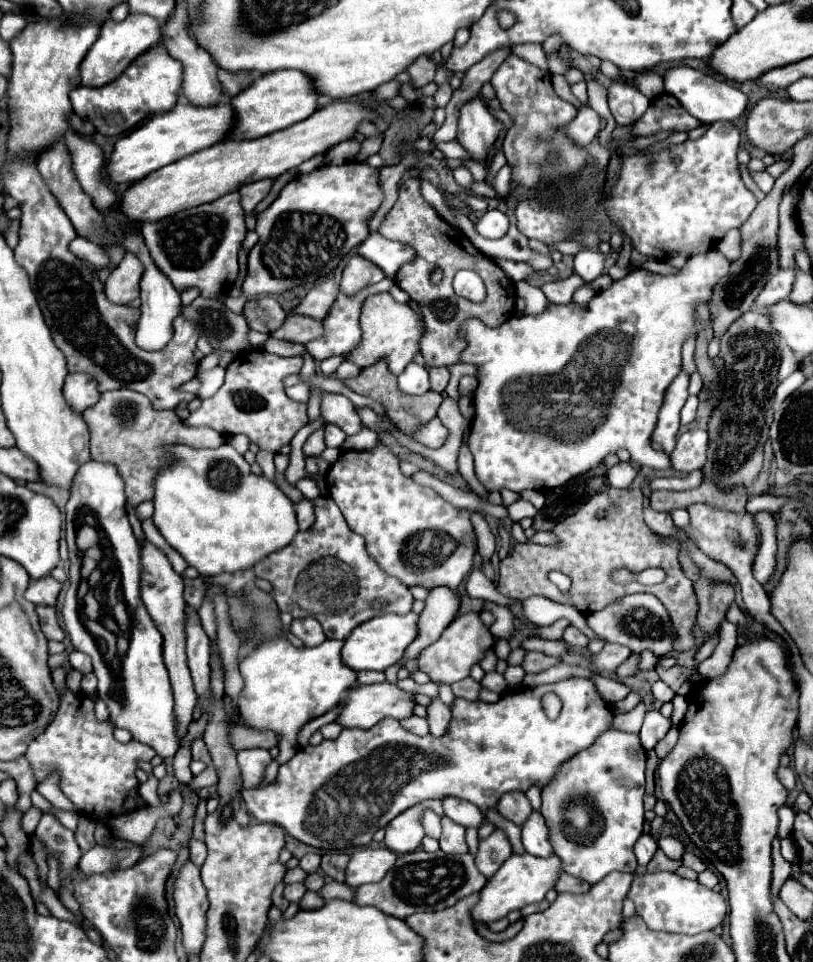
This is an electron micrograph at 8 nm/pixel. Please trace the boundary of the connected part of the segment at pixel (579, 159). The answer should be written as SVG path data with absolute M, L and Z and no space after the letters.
M509 54L497 68L491 84L503 104L503 110L515 120L503 140L505 158L513 166L513 180L531 190L541 184L541 180L561 180L565 178L565 172L575 172L587 164L587 152L557 132L557 128L577 116L577 108L555 94L549 74L523 58Z

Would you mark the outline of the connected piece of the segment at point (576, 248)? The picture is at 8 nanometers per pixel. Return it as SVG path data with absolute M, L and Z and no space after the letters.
M564 241L557 244L549 246L551 251L559 251L563 255L575 256L582 250L582 245L575 241Z

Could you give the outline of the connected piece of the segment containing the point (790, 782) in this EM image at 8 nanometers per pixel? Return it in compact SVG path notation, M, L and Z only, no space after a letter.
M779 766L779 768L777 768L777 778L779 778L779 782L781 782L787 790L793 790L793 788L795 788L795 772L793 772L791 768Z

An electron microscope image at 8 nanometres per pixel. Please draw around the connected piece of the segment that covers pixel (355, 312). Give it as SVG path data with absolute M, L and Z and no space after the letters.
M385 278L375 286L363 288L353 298L339 292L329 314L323 320L323 330L325 330L323 336L311 340L307 344L307 352L313 354L315 360L325 360L325 358L329 358L329 354L339 356L339 354L347 354L351 348L355 348L355 344L359 344L359 340L361 340L361 328L359 328L361 304L365 302L365 298L369 298L373 294L389 292L393 284L395 284L393 280Z

